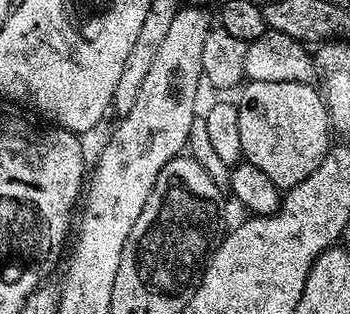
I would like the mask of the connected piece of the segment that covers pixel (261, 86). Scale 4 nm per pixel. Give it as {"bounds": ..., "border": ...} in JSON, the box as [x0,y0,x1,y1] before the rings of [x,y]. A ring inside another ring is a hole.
{"bounds":[235,80,331,190],"border":[[[249,80],[240,89],[241,97],[235,100],[239,110],[239,139],[243,142],[242,157],[248,163],[259,166],[259,170],[263,170],[263,174],[267,174],[267,178],[271,178],[271,182],[282,190],[291,189],[303,182],[303,178],[315,174],[331,147],[325,97],[313,87],[312,83],[295,81]]]}

